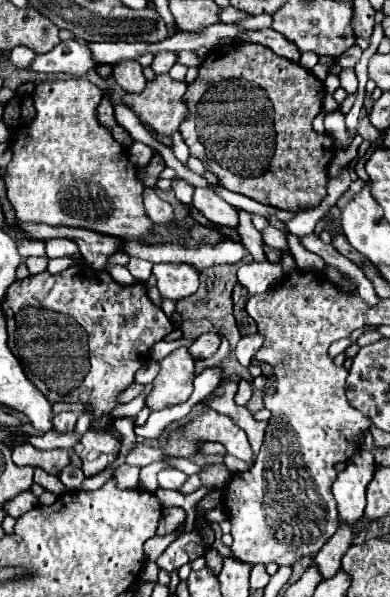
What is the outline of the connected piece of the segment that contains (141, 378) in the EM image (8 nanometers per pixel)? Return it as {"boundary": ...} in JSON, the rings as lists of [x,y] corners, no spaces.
{"boundary":[[[149,362],[143,365],[135,374],[135,382],[139,384],[152,383],[160,371],[160,365],[157,362]]]}

